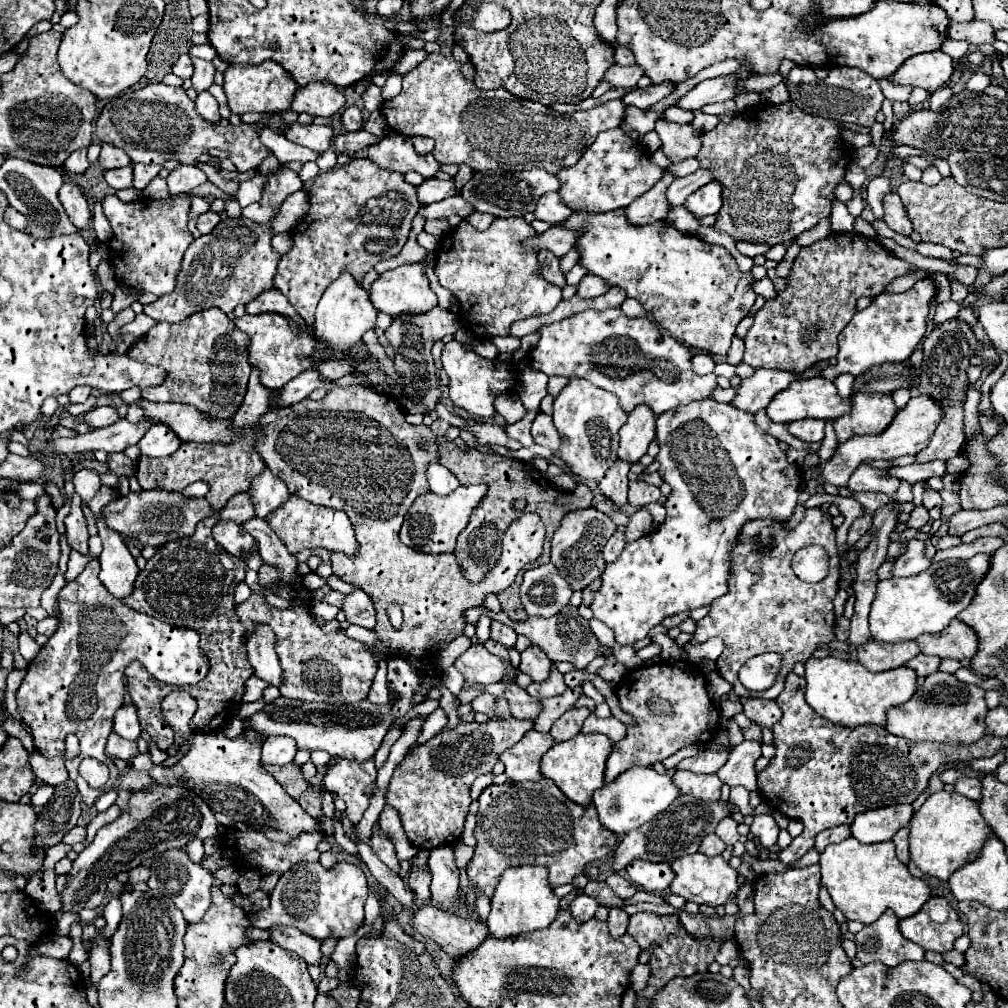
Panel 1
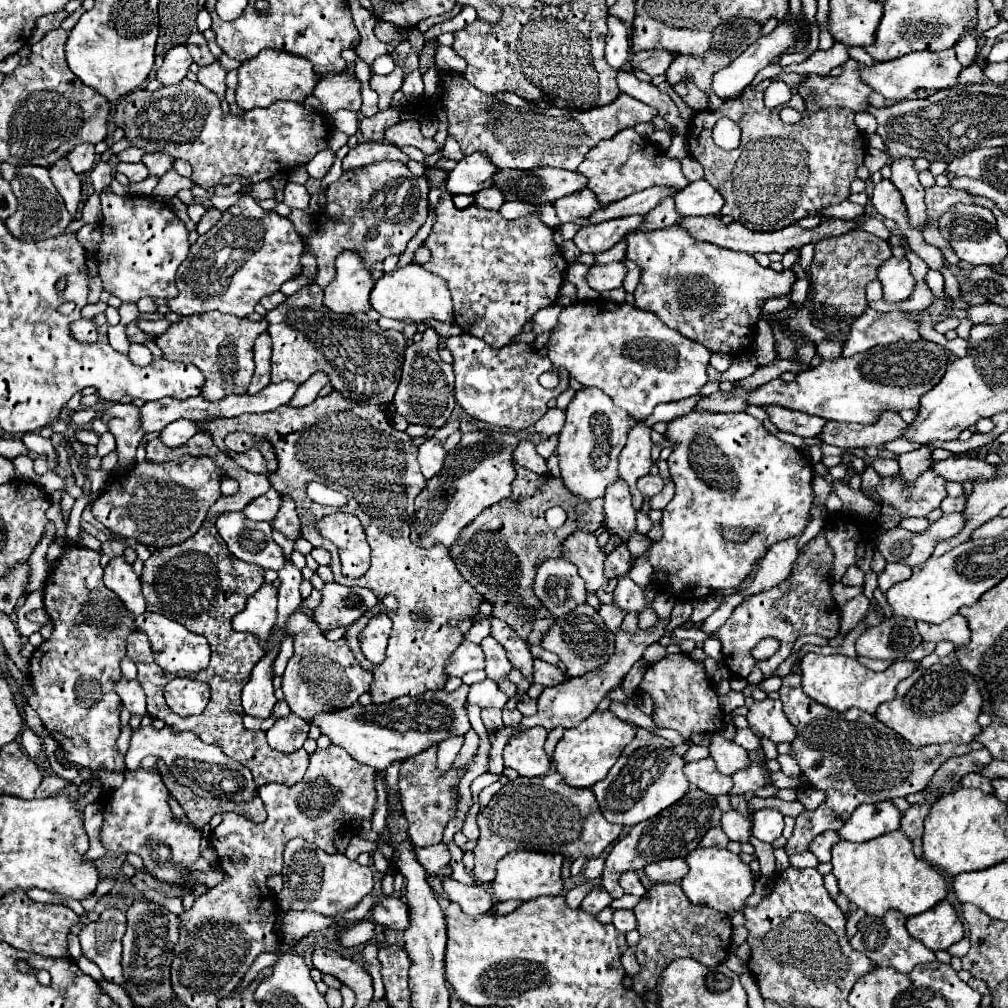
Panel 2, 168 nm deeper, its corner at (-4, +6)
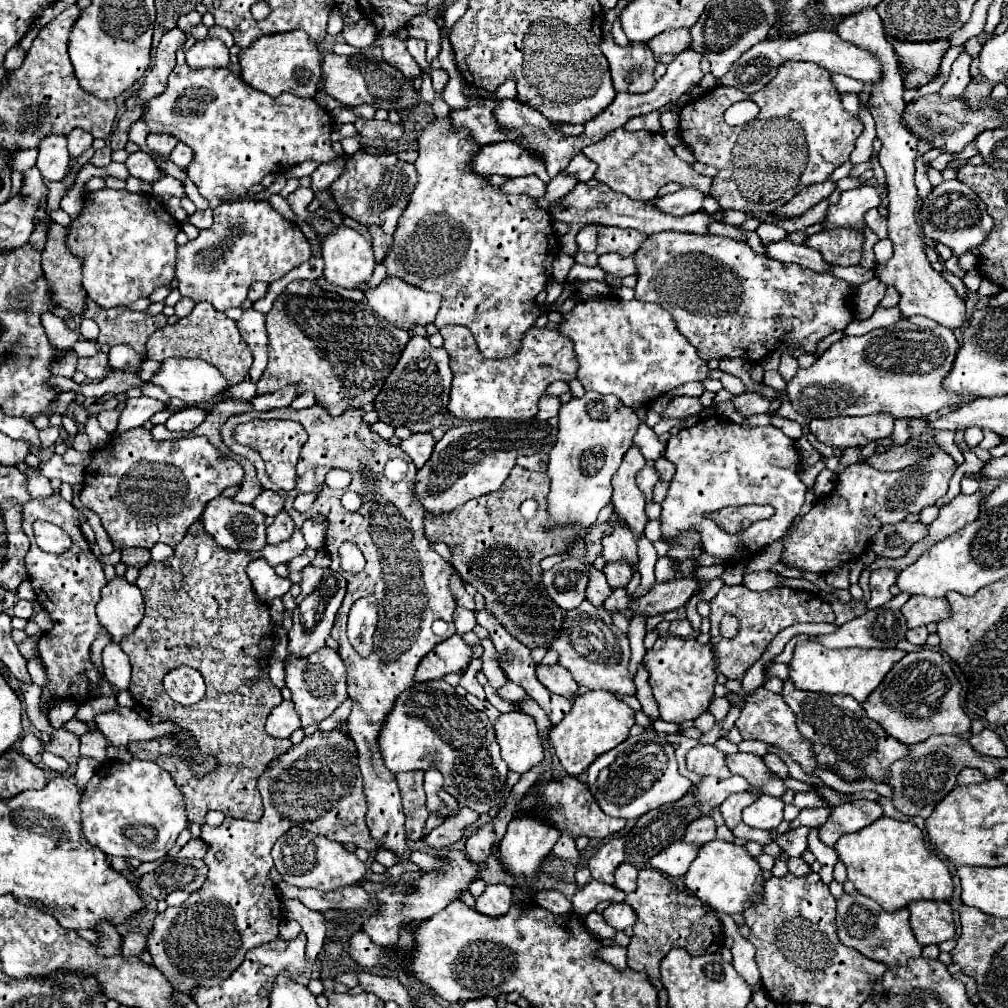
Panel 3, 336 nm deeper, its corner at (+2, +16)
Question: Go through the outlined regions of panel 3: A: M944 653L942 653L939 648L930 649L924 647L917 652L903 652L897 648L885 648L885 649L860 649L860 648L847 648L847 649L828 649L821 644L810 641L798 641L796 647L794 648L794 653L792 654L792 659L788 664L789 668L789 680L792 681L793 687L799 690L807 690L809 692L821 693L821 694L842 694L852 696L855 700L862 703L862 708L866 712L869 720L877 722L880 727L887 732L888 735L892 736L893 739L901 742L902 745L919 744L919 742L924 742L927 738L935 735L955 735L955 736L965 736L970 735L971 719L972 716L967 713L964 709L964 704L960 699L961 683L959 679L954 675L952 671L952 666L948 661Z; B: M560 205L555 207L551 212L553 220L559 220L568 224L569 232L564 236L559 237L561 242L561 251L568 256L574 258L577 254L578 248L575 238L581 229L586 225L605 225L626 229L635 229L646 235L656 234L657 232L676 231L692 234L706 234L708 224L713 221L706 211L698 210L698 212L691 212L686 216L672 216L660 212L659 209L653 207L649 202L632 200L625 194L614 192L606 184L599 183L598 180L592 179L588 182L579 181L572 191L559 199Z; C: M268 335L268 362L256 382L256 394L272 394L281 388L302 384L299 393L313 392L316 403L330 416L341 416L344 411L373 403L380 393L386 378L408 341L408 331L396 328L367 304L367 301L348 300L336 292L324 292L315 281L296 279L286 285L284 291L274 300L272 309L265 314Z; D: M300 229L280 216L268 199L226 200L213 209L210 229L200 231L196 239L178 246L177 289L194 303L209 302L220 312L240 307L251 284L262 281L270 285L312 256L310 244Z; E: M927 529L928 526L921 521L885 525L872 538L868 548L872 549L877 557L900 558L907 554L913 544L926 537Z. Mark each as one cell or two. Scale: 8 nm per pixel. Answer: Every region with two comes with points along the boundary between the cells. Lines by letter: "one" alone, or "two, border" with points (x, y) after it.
A: two, border (907, 653), (887, 672), (863, 702)
B: one
C: one
D: one
E: one

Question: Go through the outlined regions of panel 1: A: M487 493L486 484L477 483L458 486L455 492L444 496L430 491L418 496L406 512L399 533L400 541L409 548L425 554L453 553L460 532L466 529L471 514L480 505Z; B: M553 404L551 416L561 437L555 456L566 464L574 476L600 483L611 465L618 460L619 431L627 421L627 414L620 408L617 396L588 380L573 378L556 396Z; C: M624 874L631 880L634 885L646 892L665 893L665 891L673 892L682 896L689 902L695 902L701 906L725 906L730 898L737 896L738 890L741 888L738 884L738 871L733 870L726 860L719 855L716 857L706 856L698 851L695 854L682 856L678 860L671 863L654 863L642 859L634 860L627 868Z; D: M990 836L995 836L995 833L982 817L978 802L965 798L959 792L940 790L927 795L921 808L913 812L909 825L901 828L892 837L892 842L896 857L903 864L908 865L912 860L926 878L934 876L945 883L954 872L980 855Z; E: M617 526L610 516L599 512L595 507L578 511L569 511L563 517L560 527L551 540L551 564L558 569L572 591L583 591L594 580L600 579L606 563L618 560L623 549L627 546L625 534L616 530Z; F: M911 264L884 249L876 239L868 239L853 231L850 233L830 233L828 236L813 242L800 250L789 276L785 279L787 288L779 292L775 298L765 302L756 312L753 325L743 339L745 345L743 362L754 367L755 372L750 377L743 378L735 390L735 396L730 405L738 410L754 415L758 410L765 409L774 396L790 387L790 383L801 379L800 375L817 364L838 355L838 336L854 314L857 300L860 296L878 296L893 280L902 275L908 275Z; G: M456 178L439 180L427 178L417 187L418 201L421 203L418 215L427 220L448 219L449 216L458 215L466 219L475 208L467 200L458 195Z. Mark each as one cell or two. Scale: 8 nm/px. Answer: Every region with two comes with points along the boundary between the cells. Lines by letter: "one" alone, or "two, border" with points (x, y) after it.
A: one
B: one
C: two, border (670, 863), (669, 865), (674, 872), (674, 876), (669, 883), (668, 889)
D: two, border (908, 826), (908, 851), (911, 859)
E: two, border (616, 530), (602, 548), (602, 557), (606, 562)
F: two, border (755, 369), (762, 367), (781, 369), (794, 371), (799, 375)
G: two, border (456, 195), (454, 194), (439, 201), (421, 205)

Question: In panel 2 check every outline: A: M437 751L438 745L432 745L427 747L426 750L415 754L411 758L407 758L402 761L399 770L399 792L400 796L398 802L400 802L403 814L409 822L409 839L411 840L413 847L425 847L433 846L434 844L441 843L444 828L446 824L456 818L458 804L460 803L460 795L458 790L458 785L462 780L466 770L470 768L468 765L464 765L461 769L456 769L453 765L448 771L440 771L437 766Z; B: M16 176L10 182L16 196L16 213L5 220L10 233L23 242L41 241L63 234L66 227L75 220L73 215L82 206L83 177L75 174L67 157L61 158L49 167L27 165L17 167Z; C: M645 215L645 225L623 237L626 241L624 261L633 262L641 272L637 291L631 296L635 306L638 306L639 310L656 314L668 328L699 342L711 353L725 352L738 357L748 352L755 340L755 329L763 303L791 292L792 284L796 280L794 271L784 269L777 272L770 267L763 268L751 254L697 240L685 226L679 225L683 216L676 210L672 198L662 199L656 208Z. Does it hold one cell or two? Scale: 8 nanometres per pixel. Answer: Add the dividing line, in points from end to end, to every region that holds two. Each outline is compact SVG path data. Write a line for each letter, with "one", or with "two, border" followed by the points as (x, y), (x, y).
A: one
B: two, border (49, 167), (49, 177), (53, 185), (65, 207), (73, 214)
C: two, border (678, 225), (671, 223), (662, 227), (639, 230)

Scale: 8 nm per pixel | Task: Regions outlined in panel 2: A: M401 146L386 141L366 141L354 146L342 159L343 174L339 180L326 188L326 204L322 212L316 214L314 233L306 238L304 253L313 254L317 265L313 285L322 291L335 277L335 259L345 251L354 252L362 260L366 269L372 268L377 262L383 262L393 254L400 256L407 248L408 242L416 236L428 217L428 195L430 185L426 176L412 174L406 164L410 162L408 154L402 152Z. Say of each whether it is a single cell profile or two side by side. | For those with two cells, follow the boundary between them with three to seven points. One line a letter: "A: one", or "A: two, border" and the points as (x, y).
A: two, border (405, 164), (402, 161), (382, 160), (343, 170)

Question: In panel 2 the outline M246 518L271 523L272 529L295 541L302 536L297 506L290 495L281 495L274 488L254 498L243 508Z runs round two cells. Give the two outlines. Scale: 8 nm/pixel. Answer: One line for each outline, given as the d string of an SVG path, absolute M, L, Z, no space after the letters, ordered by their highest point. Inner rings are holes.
M271 488L266 494L261 494L250 503L246 503L246 507L243 508L243 513L246 518L254 521L271 523L280 506L281 494L274 490L274 488Z
M281 495L281 506L271 522L273 530L282 533L288 539L295 541L302 536L300 517L297 514L297 506L290 495Z

